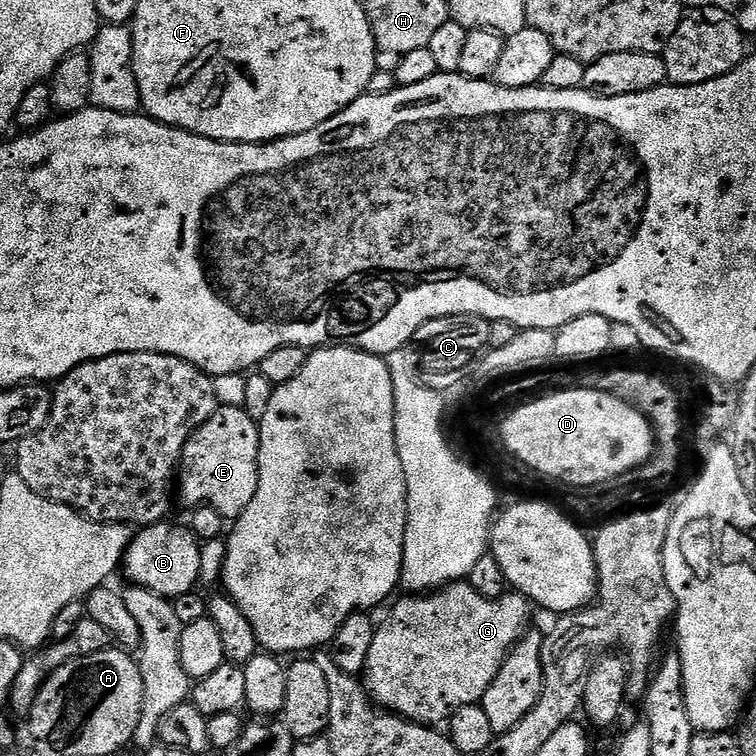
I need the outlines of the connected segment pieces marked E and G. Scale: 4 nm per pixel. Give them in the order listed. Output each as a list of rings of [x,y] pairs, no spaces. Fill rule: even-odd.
[[[217,407],[206,423],[198,426],[186,442],[178,469],[178,500],[195,510],[207,506],[218,510],[225,521],[235,522],[250,506],[254,490],[258,490],[258,458],[260,426],[243,407]]]
[[[467,582],[446,584],[444,587],[437,588],[427,594],[408,594],[403,598],[405,600],[400,600],[393,606],[388,620],[383,621],[381,619],[379,621],[376,633],[374,634],[374,642],[370,645],[370,655],[366,657],[366,666],[362,673],[362,683],[368,689],[373,701],[379,704],[380,707],[388,709],[389,712],[395,712],[397,716],[404,716],[415,724],[440,726],[451,720],[454,713],[462,706],[470,706],[471,704],[478,704],[483,701],[486,690],[490,690],[494,678],[498,678],[498,670],[502,670],[504,659],[512,653],[512,647],[519,642],[521,636],[529,631],[528,608],[530,609],[530,604],[529,601],[519,594],[505,594],[499,596],[496,600],[491,600],[482,594],[478,594],[478,590],[471,588]]]

